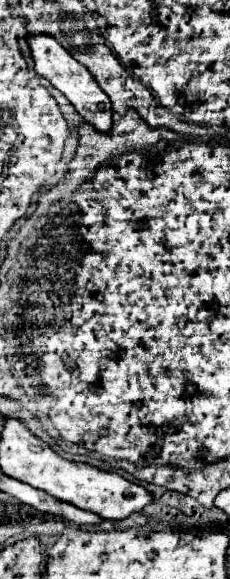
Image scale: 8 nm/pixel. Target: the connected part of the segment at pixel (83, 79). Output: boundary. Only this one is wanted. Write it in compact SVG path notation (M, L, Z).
M27 33L27 43L29 43L29 49L31 49L31 55L33 55L33 61L35 61L35 71L45 77L53 87L57 87L71 103L73 107L77 109L77 113L87 121L91 123L97 131L103 131L107 133L111 129L111 101L109 97L101 91L101 87L97 85L97 81L89 75L89 71L71 57L71 53L67 53L53 37L45 35L45 33Z

